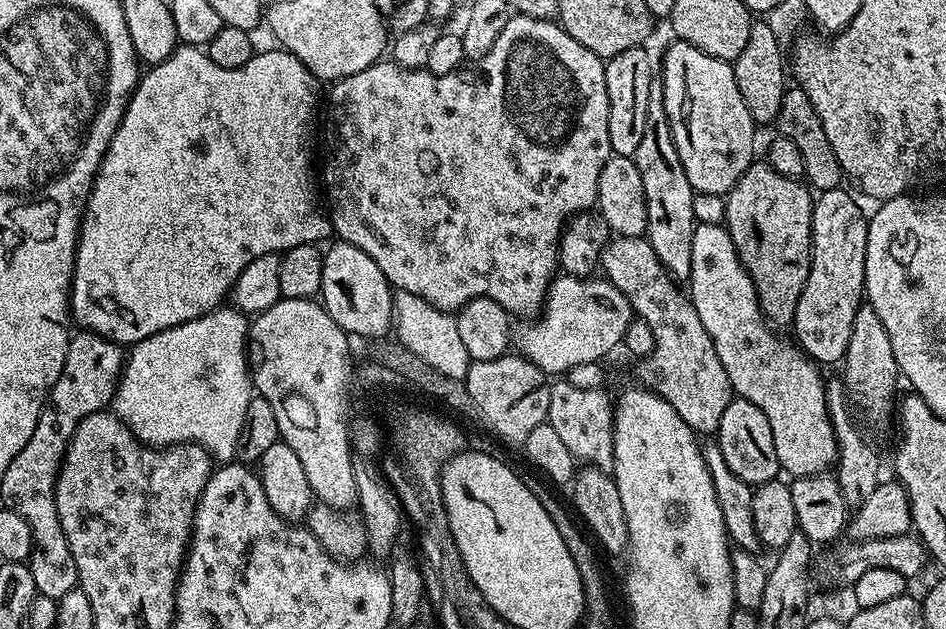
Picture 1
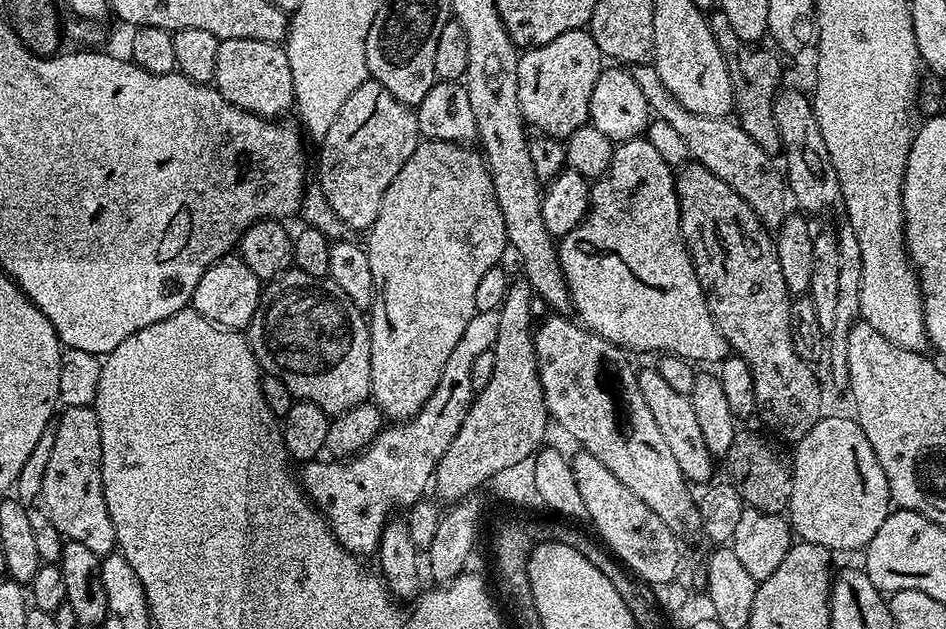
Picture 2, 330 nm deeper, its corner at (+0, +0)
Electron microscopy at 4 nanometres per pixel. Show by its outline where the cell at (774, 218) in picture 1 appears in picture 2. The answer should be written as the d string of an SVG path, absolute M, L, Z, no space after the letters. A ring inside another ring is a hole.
M689 162L675 173L676 177L676 193L680 199L680 229L682 230L682 238L684 245L688 248L688 253L692 259L694 270L698 274L698 282L704 291L706 298L706 306L710 310L710 314L714 318L714 322L718 326L718 330L722 330L722 334L726 338L729 349L735 355L740 356L746 362L746 366L750 366L752 377L754 378L754 394L756 395L756 412L760 420L769 428L769 433L777 432L784 440L795 442L801 440L803 436L809 432L812 427L822 418L820 407L823 406L824 400L820 397L820 380L816 377L817 369L813 365L807 364L802 358L798 358L798 354L794 350L794 338L792 337L792 327L790 326L790 310L792 309L793 297L787 290L786 280L782 278L781 267L778 262L778 254L776 253L776 242L773 233L765 227L763 221L760 220L758 214L745 202L739 194L716 177L702 164Z

